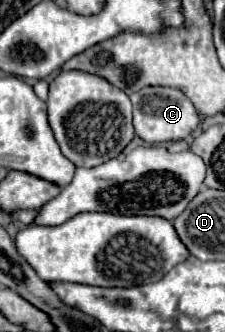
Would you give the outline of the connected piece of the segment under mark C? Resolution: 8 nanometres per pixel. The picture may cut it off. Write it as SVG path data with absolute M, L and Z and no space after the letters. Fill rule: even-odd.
M145 87L131 95L133 103L133 125L135 133L147 143L167 143L167 141L181 141L189 137L199 127L199 111L193 107L191 99L171 87Z

